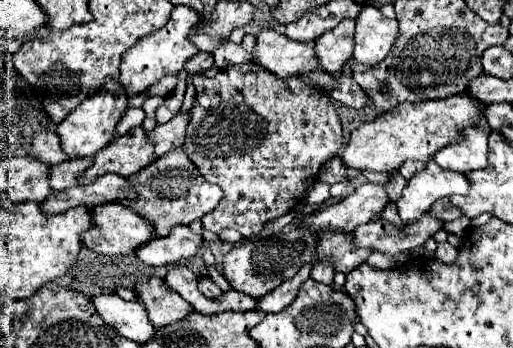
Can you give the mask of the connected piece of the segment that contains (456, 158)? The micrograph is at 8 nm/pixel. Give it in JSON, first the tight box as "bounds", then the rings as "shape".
{"bounds":[434,126,488,174],"shape":[[[480,126],[468,130],[464,134],[464,142],[456,142],[452,146],[444,146],[438,154],[434,154],[434,160],[444,170],[454,170],[468,174],[472,170],[482,170],[488,166],[488,132]]]}

